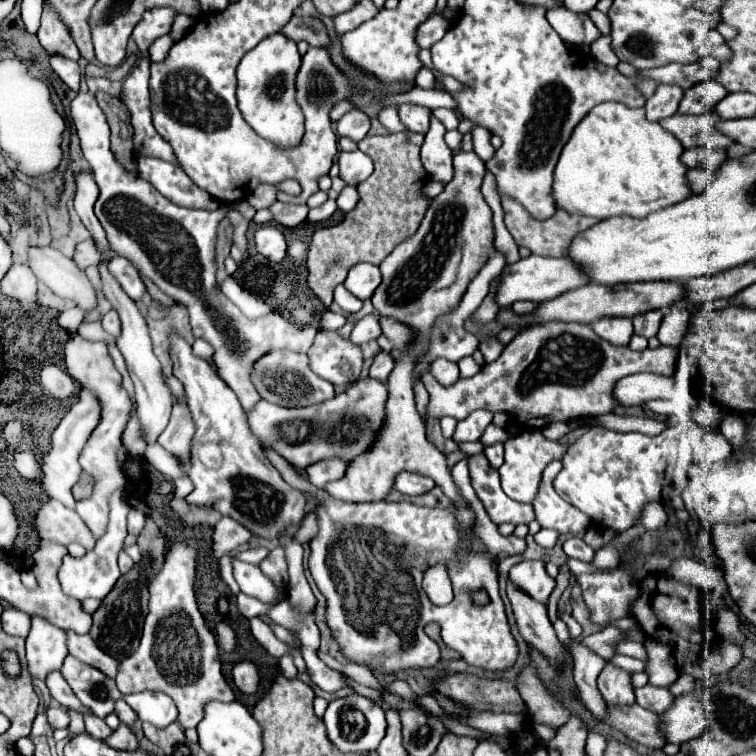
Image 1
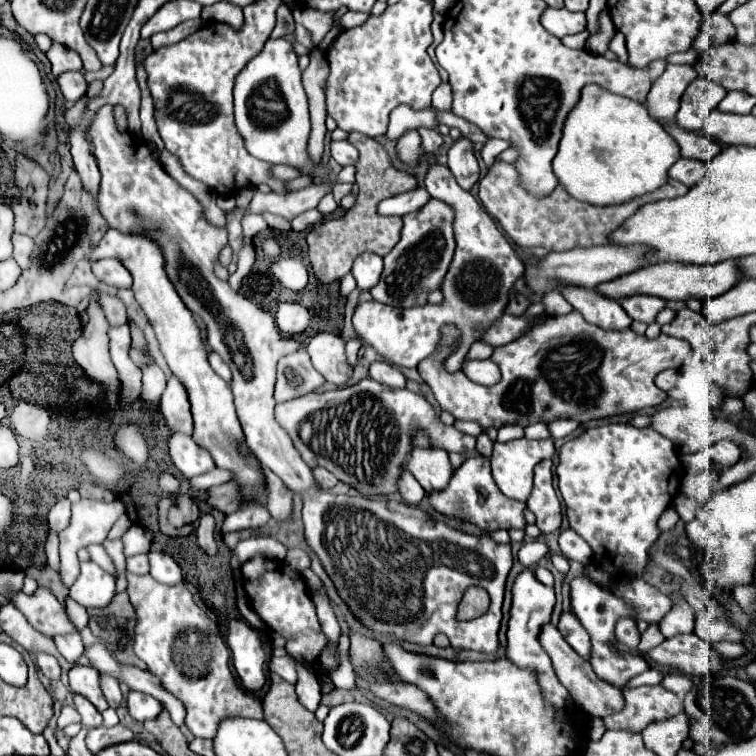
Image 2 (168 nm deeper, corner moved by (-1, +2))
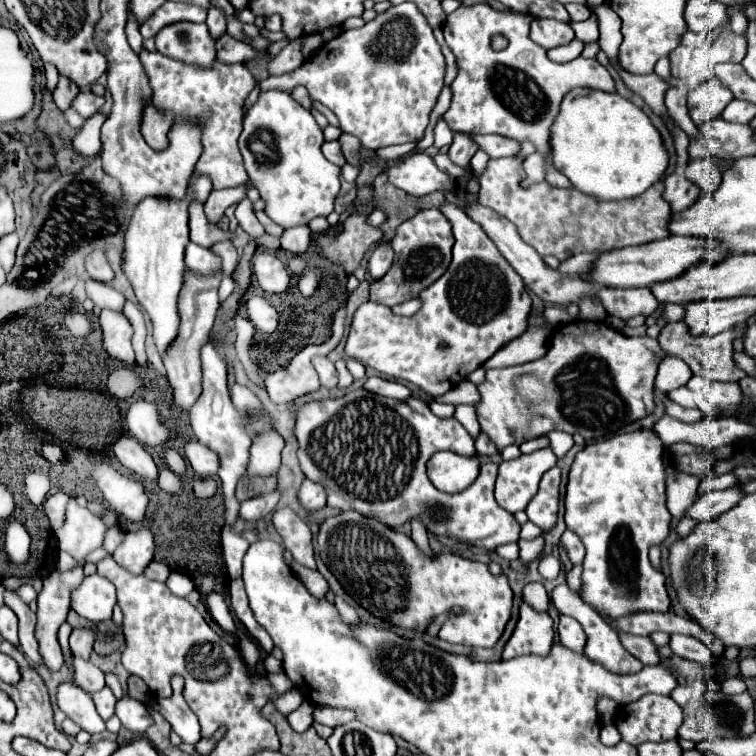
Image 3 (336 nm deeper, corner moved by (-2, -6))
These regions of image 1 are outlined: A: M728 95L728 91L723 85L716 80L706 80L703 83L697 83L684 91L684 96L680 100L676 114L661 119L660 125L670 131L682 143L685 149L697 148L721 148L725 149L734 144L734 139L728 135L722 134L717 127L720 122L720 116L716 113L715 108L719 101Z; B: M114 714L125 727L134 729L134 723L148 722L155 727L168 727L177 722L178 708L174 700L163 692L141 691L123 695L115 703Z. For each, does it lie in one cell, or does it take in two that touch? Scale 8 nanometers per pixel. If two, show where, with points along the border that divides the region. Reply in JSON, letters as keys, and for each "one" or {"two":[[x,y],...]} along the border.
{"A":{"two":[[714,110],[701,114],[677,112]]},"B":{"two":[[123,698],[137,715],[139,722]]}}

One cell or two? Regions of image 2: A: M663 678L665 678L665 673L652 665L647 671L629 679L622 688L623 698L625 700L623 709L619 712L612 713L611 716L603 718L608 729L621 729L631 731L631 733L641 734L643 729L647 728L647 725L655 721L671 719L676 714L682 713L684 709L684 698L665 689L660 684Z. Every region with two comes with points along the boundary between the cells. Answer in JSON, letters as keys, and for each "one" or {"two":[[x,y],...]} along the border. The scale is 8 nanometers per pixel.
{"A":{"two":[[659,684],[641,685],[623,687]]}}

